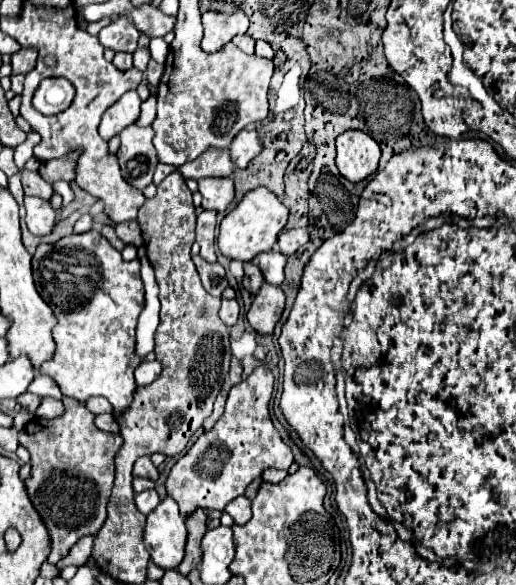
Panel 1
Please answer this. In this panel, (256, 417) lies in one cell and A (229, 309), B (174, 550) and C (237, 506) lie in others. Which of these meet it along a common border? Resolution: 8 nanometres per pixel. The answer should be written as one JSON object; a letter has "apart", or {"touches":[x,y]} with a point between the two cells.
{"A":"apart","B":{"touches":[177,507]},"C":{"touches":[232,500]}}

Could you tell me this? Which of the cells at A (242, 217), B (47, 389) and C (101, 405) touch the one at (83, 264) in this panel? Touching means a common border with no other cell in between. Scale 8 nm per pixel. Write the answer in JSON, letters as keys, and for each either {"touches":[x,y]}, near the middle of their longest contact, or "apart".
{"A":"apart","B":{"touches":[53,380]},"C":{"touches":[105,398]}}

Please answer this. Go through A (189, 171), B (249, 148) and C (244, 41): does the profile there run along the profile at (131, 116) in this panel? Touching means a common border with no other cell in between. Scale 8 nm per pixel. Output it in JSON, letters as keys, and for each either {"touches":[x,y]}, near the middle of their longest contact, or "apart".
{"A":"apart","B":"apart","C":"apart"}

